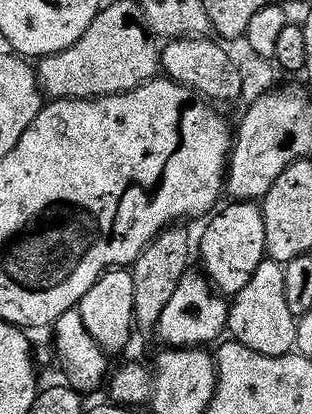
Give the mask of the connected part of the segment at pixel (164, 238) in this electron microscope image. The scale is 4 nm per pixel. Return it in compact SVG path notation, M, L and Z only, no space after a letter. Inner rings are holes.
M172 227L163 230L149 248L136 259L133 266L133 299L135 300L135 324L141 330L158 330L159 320L165 312L169 299L173 299L173 291L181 283L181 279L192 268L193 237L183 227Z

